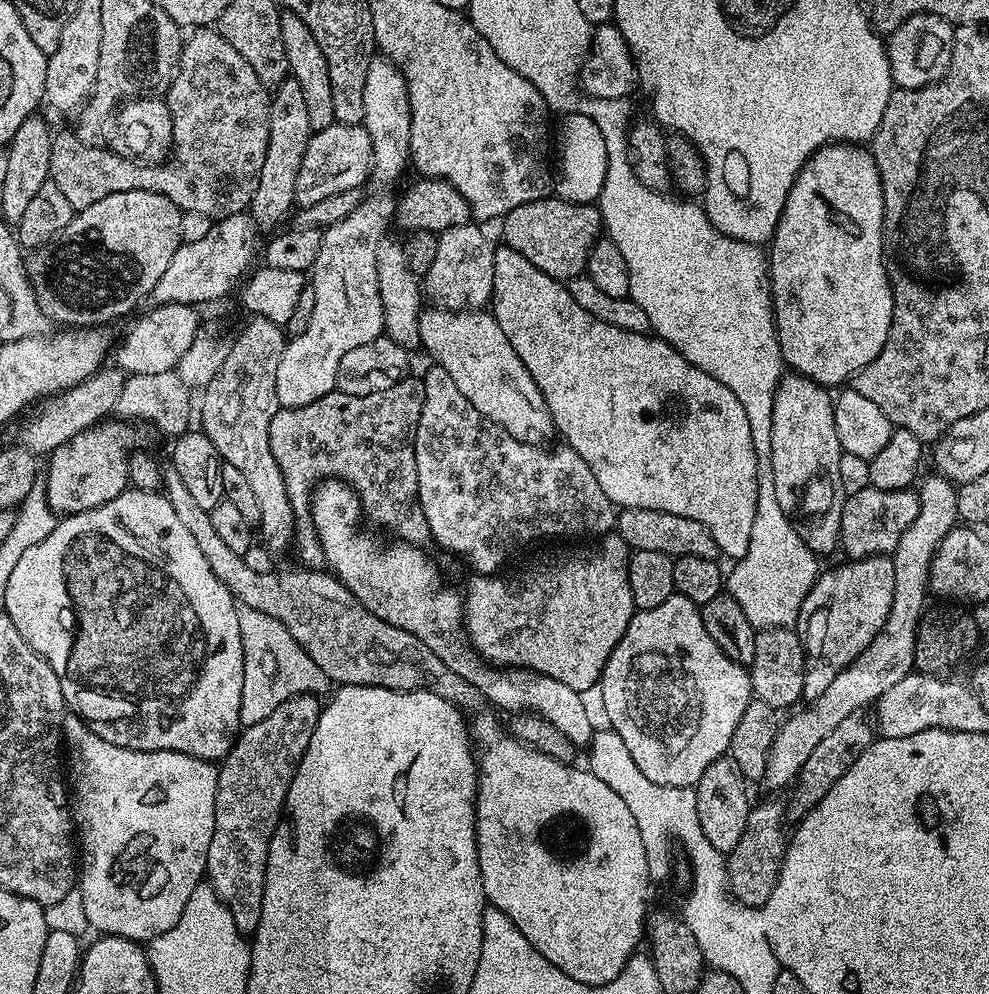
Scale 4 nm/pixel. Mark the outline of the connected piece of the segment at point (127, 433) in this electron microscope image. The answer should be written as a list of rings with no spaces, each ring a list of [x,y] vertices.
[[[108,418],[93,428],[82,430],[47,457],[48,473],[42,476],[42,491],[52,511],[61,517],[94,510],[129,487],[128,458],[137,447],[131,423],[120,418]]]

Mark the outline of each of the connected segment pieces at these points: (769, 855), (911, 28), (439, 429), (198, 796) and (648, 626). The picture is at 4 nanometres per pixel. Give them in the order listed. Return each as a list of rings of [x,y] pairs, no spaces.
[[[768,800],[753,805],[747,816],[747,824],[736,846],[727,853],[725,861],[729,895],[748,907],[763,907],[777,882],[784,851],[787,848],[786,832],[782,830],[786,812],[783,803]]]
[[[919,12],[893,31],[886,42],[885,52],[891,68],[893,85],[899,88],[923,88],[940,80],[952,57],[953,25],[929,12]]]
[[[432,366],[422,376],[424,401],[420,425],[416,427],[416,465],[420,509],[428,523],[433,541],[468,559],[476,574],[496,574],[500,567],[531,540],[543,536],[596,536],[608,534],[616,527],[617,509],[598,486],[598,478],[582,462],[572,448],[561,446],[557,452],[547,452],[539,444],[525,444],[514,438],[502,426],[490,422],[470,402],[454,383],[454,378],[438,366]]]
[[[68,714],[64,717],[64,731],[62,733],[62,744],[66,749],[66,764],[72,767],[72,776],[70,772],[70,815],[74,821],[75,831],[78,833],[78,887],[82,894],[82,906],[86,910],[86,918],[88,919],[89,929],[95,930],[97,933],[105,936],[121,936],[127,940],[135,940],[137,942],[149,942],[160,934],[166,934],[168,930],[173,928],[175,924],[182,918],[182,914],[186,910],[186,902],[190,902],[190,894],[194,894],[194,890],[205,879],[206,869],[208,867],[208,851],[210,850],[210,838],[214,838],[214,806],[216,805],[216,774],[217,769],[213,767],[209,761],[199,760],[185,752],[139,752],[138,750],[130,750],[122,746],[114,746],[110,742],[106,742],[98,734],[92,732],[91,727],[85,721],[81,720],[75,714]]]
[[[679,594],[666,598],[666,602],[662,602],[662,606],[654,606],[654,610],[637,611],[633,615],[626,634],[622,634],[618,646],[610,654],[608,665],[604,667],[600,683],[604,692],[605,707],[610,717],[611,729],[622,738],[625,751],[634,758],[635,765],[640,770],[640,775],[647,778],[648,781],[678,789],[693,787],[700,776],[705,773],[706,768],[731,749],[734,730],[738,726],[746,706],[754,698],[749,669],[743,664],[734,663],[730,658],[726,658],[726,654],[722,654],[718,650],[714,638],[710,638],[710,634],[706,634],[706,626],[702,626],[700,608],[694,602],[690,602],[690,598]]]

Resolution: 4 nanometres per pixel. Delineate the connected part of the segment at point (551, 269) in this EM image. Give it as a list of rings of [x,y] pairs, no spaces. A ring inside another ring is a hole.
[[[559,198],[531,200],[514,206],[514,210],[502,217],[501,224],[504,225],[500,232],[507,247],[518,250],[538,270],[561,282],[573,280],[587,269],[590,250],[602,236],[600,209],[595,203],[575,204]]]

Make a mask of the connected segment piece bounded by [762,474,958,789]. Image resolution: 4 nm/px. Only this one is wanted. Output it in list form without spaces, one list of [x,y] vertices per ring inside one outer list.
[[[939,474],[926,476],[918,484],[920,505],[914,522],[910,522],[895,552],[891,553],[894,566],[894,602],[882,630],[874,638],[874,642],[870,642],[870,646],[866,646],[866,650],[862,650],[862,654],[858,654],[854,662],[843,668],[838,678],[834,678],[834,682],[826,686],[824,693],[807,705],[809,708],[801,707],[796,710],[801,712],[793,711],[793,716],[777,727],[776,736],[772,739],[768,756],[764,760],[762,784],[766,787],[787,789],[802,770],[806,758],[810,758],[814,746],[818,746],[818,742],[822,742],[822,738],[826,738],[826,734],[830,734],[830,730],[834,730],[834,726],[838,726],[842,718],[857,715],[862,710],[860,708],[875,703],[878,697],[913,671],[916,630],[921,618],[916,613],[916,556],[929,556],[931,560],[934,559],[943,538],[958,524],[956,488],[953,481]]]

